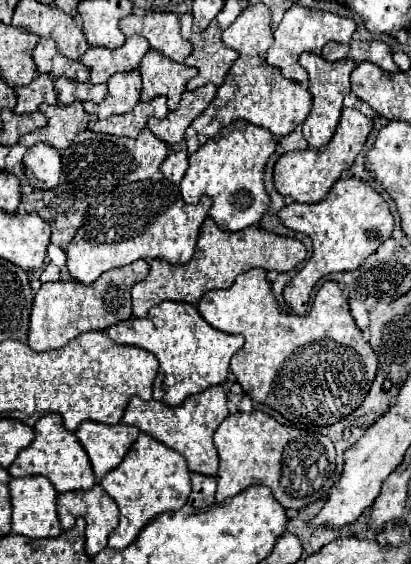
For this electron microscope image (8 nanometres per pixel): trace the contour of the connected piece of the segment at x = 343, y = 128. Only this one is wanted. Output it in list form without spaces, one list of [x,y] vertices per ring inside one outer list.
[[[344,108],[340,116],[340,124],[334,132],[334,138],[322,148],[308,148],[308,150],[292,150],[280,156],[274,166],[274,188],[282,196],[290,196],[294,202],[320,202],[326,198],[332,184],[340,178],[344,170],[354,164],[354,158],[362,150],[368,134],[372,130],[372,120],[364,116],[356,108]]]

